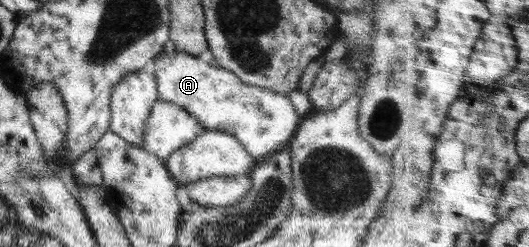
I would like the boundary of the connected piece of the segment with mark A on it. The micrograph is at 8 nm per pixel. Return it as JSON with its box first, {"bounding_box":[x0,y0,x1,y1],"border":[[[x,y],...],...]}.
{"bounding_box":[149,50,301,162],"border":[[[179,50],[163,54],[161,51],[149,68],[155,77],[159,100],[188,111],[205,128],[237,137],[254,161],[260,162],[286,147],[295,135],[301,117],[287,96],[243,83],[231,71],[213,67],[199,56]]]}

